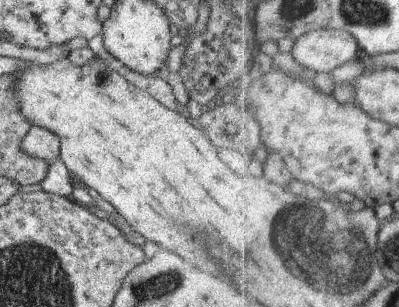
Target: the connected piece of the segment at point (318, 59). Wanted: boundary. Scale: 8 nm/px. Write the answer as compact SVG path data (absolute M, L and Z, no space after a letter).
M319 29L298 38L292 56L303 68L333 72L337 67L360 58L358 40L341 29Z

